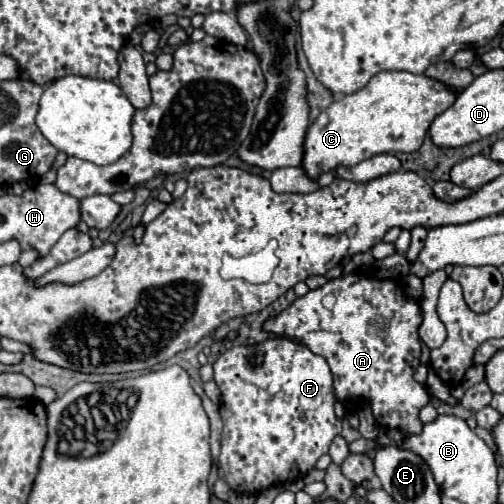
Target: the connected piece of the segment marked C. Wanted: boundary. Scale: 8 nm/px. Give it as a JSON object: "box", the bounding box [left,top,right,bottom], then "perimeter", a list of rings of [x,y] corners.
{"box":[302,70,458,180],"perimeter":[[[404,70],[378,72],[362,90],[334,100],[308,128],[302,168],[316,180],[322,172],[332,172],[340,164],[352,166],[384,152],[416,152],[432,120],[448,110],[458,94],[450,86],[424,74]]]}

